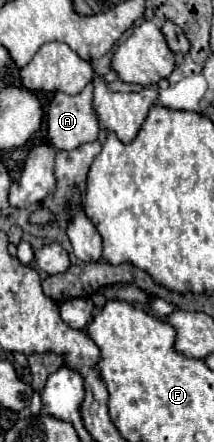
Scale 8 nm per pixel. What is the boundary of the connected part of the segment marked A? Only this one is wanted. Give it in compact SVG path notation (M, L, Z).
M89 83L81 93L67 97L55 93L47 109L47 135L57 149L77 149L83 143L97 141L99 125L91 109L93 85Z

